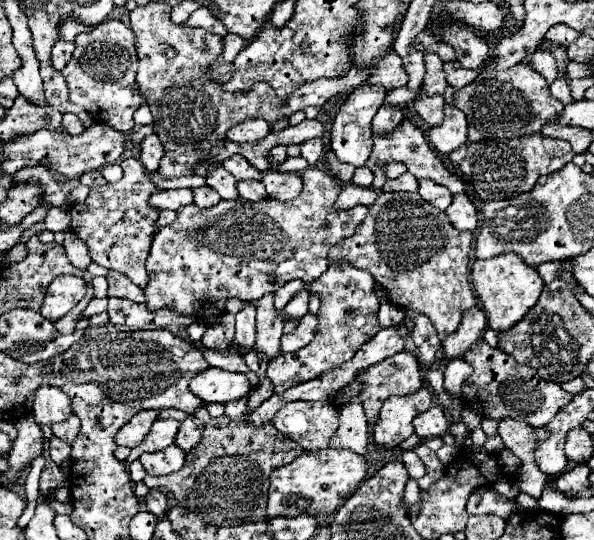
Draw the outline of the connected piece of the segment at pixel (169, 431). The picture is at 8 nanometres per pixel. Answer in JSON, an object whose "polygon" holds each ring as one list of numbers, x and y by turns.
{"polygon":[[158,419,158,421,152,425,148,437,142,441,142,445,138,445,136,449,132,449,132,453,128,455,128,459,126,459,124,463,130,465,132,461,140,459,142,453,160,451,160,449,172,445,174,439,176,439,178,427,180,427,180,421,176,421,176,419]]}

